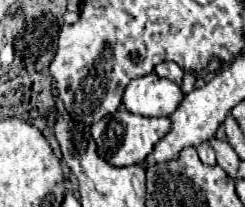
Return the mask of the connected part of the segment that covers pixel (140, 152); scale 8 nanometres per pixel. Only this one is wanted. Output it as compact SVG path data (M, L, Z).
M118 108L112 116L106 116L104 120L92 124L90 134L92 140L96 142L98 156L108 164L122 168L122 166L142 164L144 158L152 152L154 144L168 134L170 126L172 126L170 118L146 118L146 116L136 116L124 108Z

